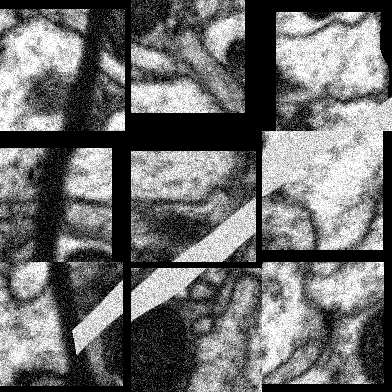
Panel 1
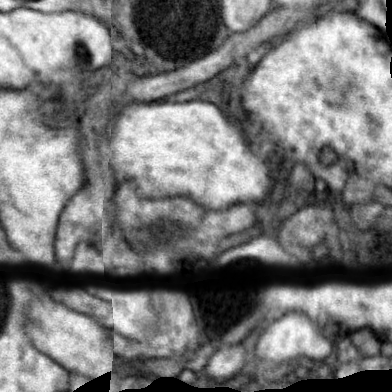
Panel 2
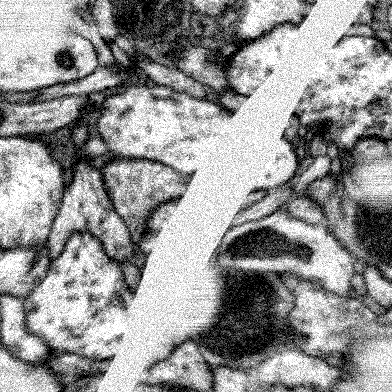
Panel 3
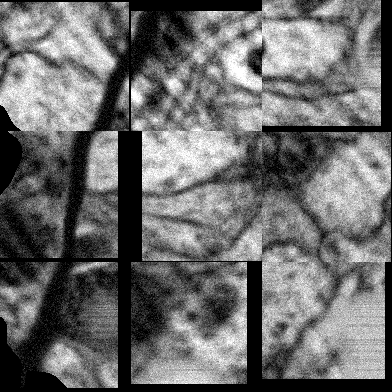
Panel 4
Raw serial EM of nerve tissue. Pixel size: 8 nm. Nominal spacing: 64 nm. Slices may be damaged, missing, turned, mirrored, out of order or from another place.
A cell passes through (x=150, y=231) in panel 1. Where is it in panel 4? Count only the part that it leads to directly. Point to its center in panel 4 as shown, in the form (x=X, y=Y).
(x=222, y=207)

